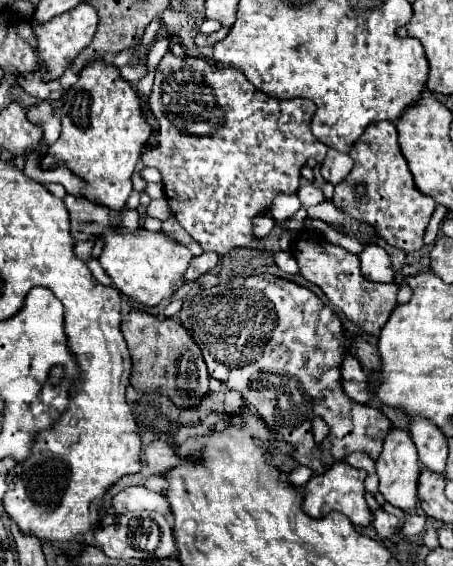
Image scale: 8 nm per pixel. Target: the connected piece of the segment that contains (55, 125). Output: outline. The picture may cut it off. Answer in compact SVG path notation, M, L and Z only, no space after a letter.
M43 101L29 108L27 118L34 124L43 126L43 130L45 130L43 140L45 140L47 146L55 144L55 140L59 138L59 134L61 134L62 130L61 115L54 111L49 102Z

